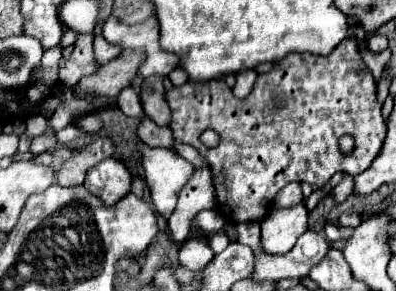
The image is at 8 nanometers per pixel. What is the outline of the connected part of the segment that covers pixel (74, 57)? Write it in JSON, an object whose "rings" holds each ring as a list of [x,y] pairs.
{"rings":[[[81,34],[74,44],[74,51],[69,58],[59,61],[59,81],[67,87],[73,87],[79,79],[93,74],[98,66],[94,60],[94,36]]]}

